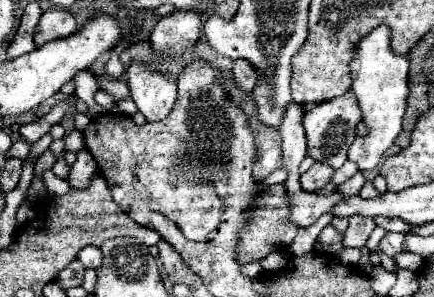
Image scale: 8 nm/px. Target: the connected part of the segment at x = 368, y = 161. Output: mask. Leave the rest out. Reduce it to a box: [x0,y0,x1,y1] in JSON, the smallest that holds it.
[347,26,409,170]

